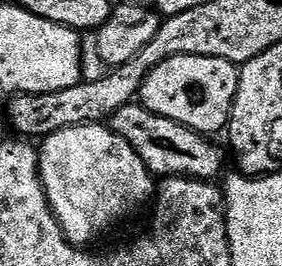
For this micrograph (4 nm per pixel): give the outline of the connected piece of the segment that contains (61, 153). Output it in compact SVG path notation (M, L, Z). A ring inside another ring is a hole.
M106 124L64 128L41 139L38 168L42 173L46 198L62 225L62 231L71 243L80 248L90 244L93 238L100 237L105 230L112 229L117 222L124 221L137 206L144 205L146 201L147 205L156 194L155 175L146 167L136 148Z

